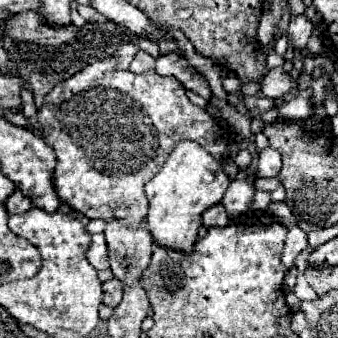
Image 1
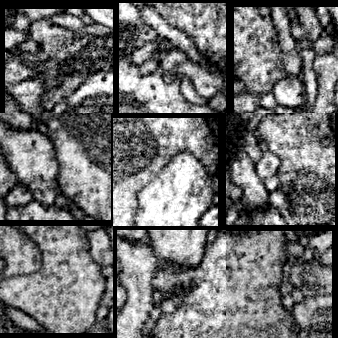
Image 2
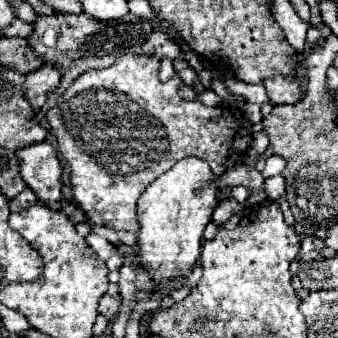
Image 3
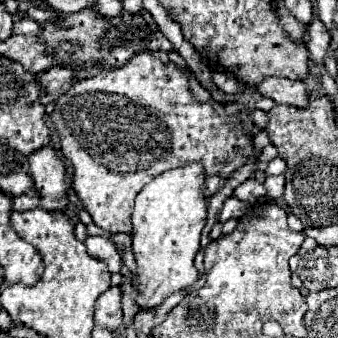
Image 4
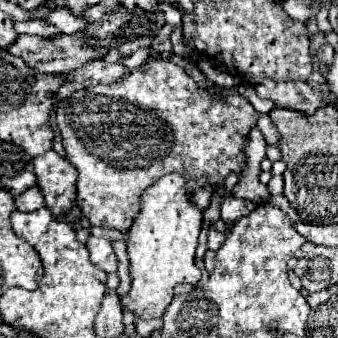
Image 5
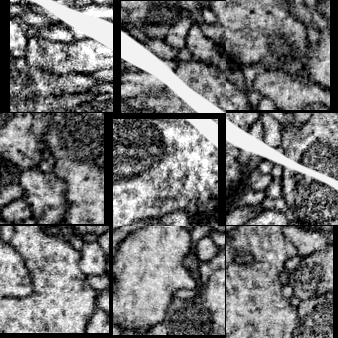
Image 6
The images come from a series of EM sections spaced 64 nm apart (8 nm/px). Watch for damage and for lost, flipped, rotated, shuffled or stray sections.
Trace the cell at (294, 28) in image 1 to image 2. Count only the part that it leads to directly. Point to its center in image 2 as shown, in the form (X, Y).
(307, 19)

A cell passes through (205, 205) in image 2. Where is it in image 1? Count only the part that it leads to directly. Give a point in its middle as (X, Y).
(192, 181)

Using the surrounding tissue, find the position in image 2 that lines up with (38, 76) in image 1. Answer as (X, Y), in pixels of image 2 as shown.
(43, 84)

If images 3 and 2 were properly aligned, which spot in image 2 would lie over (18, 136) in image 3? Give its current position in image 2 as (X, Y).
(16, 131)

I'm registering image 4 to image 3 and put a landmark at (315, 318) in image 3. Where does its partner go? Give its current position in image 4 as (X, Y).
(315, 318)

